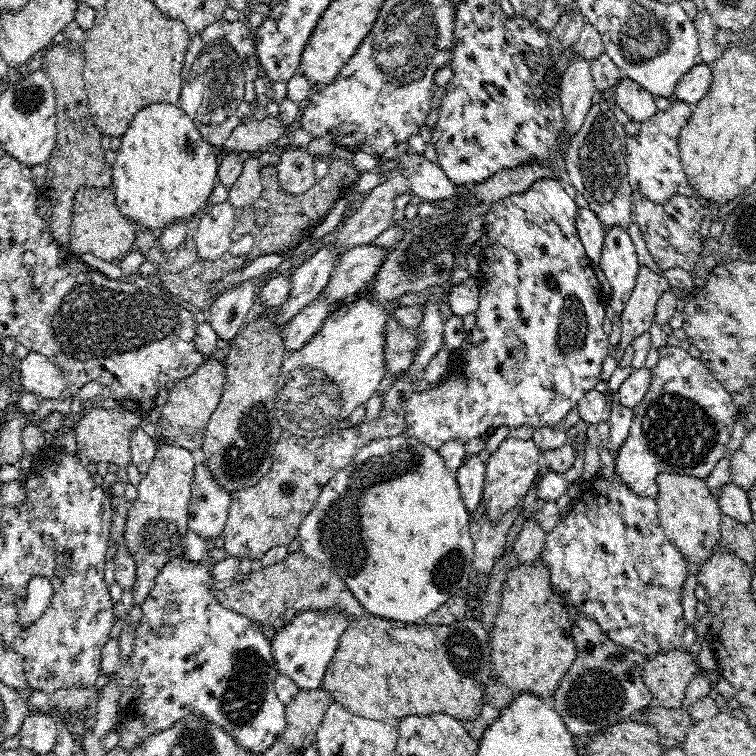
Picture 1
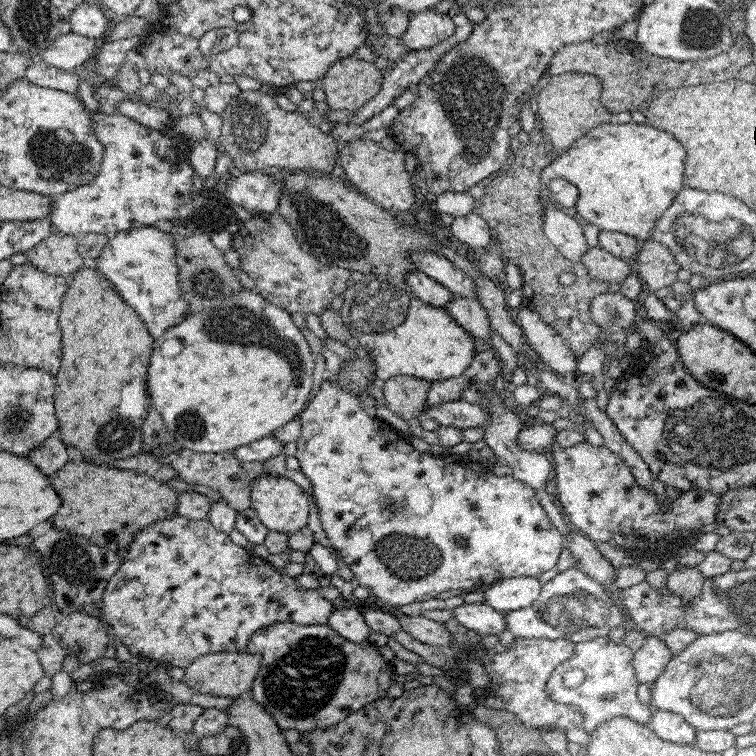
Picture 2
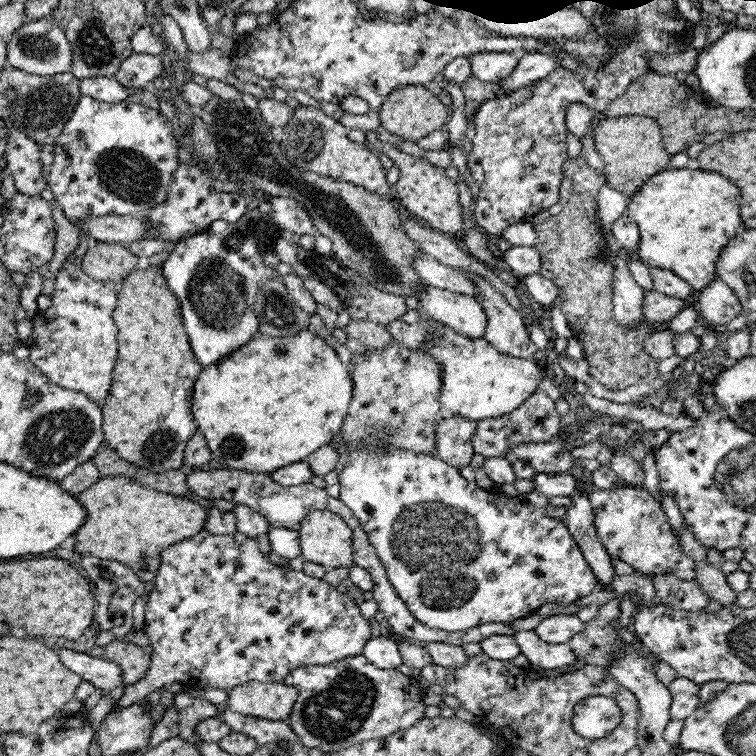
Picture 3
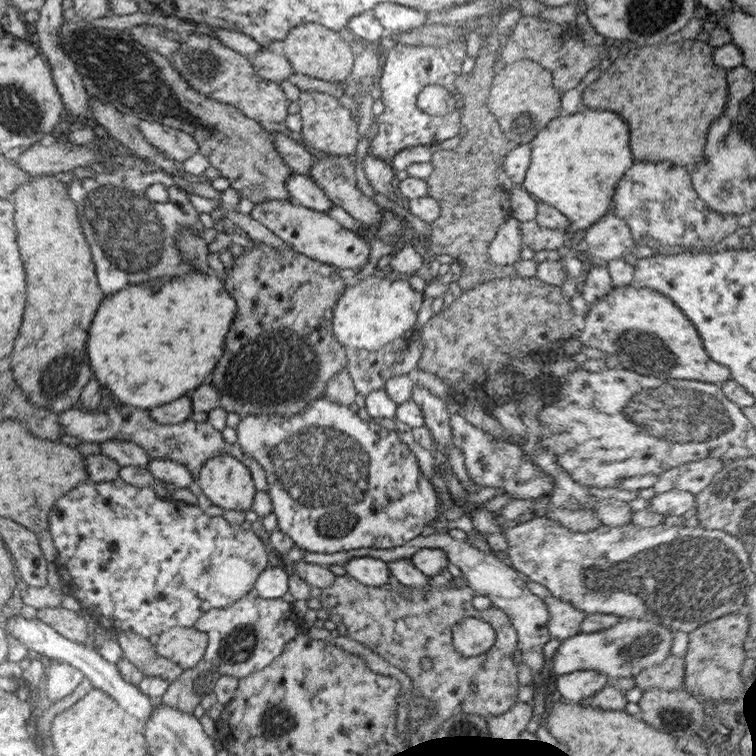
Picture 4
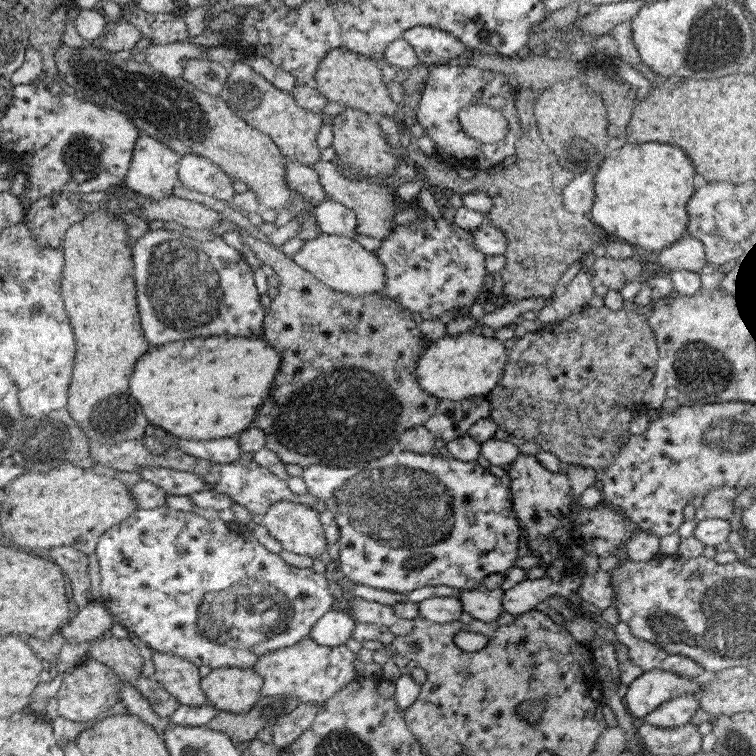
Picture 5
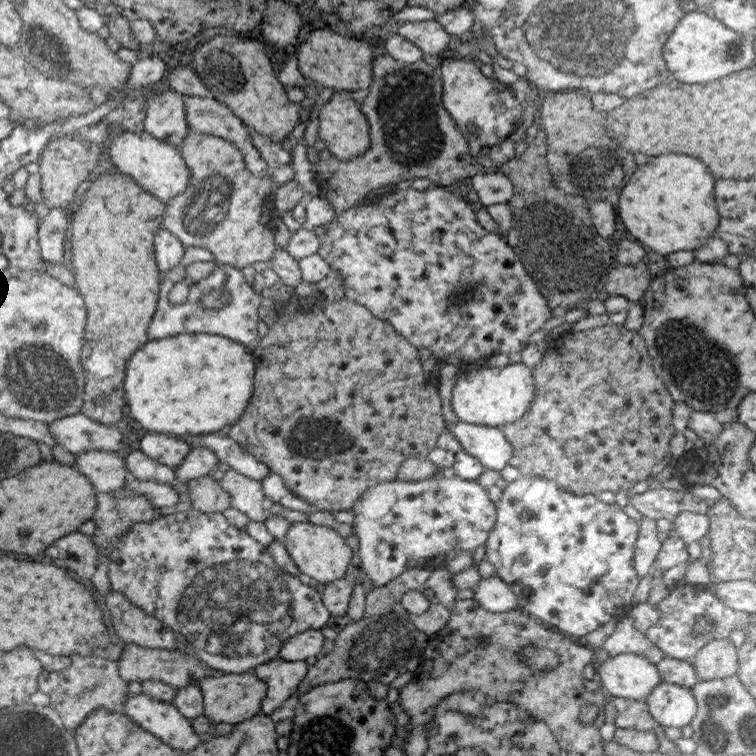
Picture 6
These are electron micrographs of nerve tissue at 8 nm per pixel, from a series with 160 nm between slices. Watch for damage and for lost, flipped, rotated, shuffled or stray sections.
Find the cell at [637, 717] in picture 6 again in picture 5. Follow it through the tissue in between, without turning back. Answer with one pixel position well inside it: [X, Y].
[682, 742]

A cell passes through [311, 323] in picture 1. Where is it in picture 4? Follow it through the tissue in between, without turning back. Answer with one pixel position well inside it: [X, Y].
[315, 235]

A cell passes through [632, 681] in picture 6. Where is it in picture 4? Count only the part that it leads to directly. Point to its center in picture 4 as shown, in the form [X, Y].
[630, 647]

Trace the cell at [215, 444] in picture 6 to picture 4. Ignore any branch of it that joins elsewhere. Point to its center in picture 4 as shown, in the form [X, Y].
[332, 484]

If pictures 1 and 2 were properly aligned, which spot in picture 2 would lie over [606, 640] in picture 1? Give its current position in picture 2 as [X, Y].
[120, 573]

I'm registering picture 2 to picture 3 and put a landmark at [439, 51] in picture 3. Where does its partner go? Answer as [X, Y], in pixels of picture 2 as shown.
[376, 21]

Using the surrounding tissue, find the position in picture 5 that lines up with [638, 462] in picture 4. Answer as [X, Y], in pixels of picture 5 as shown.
[684, 491]

